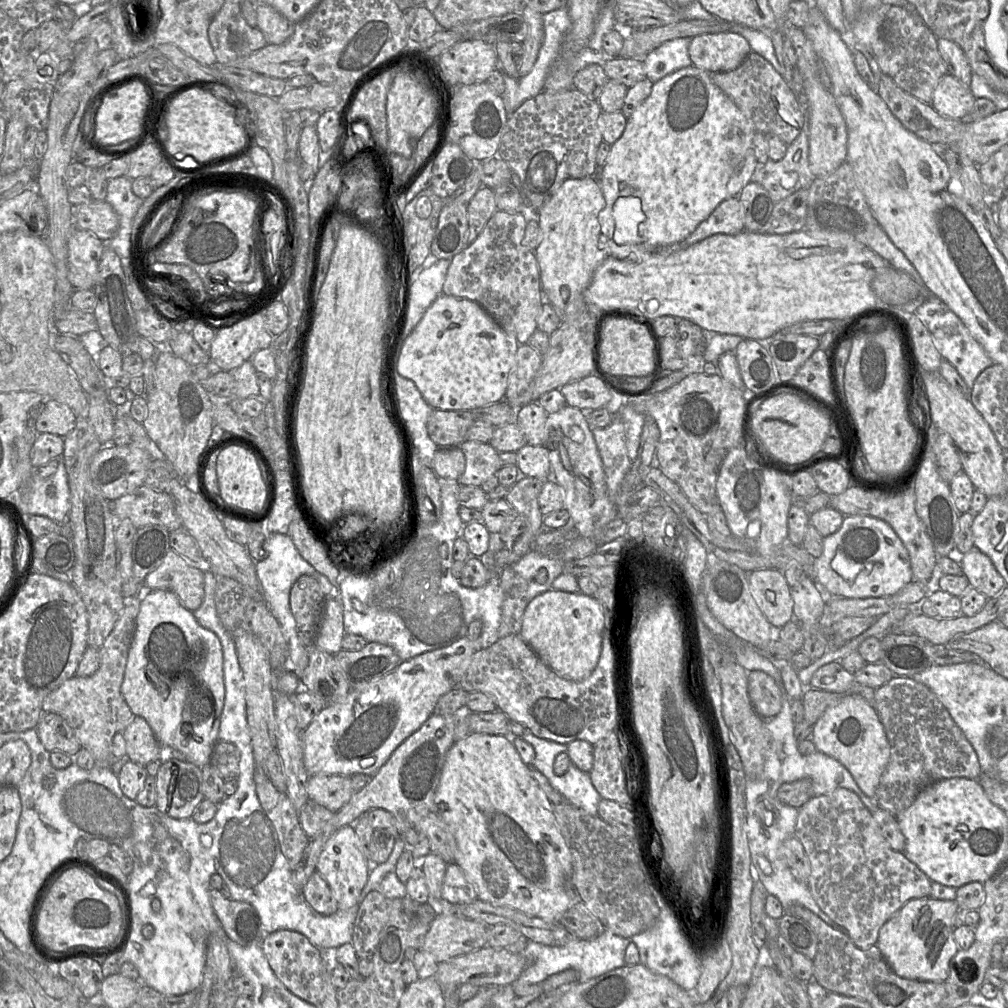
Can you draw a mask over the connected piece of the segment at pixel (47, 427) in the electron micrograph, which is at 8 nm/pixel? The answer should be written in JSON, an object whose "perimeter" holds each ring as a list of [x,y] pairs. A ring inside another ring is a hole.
{"perimeter":[[[46,399],[40,411],[34,415],[32,425],[37,433],[66,436],[75,426],[77,415],[65,404]]]}

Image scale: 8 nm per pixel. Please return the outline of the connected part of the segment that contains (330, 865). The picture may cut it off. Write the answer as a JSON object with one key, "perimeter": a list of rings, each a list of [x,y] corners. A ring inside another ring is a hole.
{"perimeter":[[[353,824],[345,825],[331,835],[321,850],[316,864],[316,872],[321,874],[329,885],[340,910],[347,910],[352,906],[359,905],[361,892],[371,868],[373,865],[363,852]]]}

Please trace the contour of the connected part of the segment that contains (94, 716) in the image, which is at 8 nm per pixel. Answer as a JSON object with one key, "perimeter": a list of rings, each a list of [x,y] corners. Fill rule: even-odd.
{"perimeter":[[[141,597],[124,599],[124,606],[114,624],[114,627],[99,648],[100,666],[95,674],[89,677],[72,677],[66,680],[59,688],[49,694],[43,701],[43,713],[54,712],[64,718],[73,729],[82,747],[87,748],[95,758],[96,764],[110,765],[119,758],[112,754],[112,741],[115,734],[123,732],[131,723],[135,715],[121,694],[129,648],[136,629],[136,620],[140,610]]]}

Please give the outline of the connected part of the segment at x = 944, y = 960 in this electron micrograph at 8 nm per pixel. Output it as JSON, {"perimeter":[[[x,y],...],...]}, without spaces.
{"perimeter":[[[923,897],[908,901],[881,927],[876,946],[893,972],[904,979],[944,983],[949,964],[959,951],[954,939],[953,917],[959,910],[955,900]]]}

